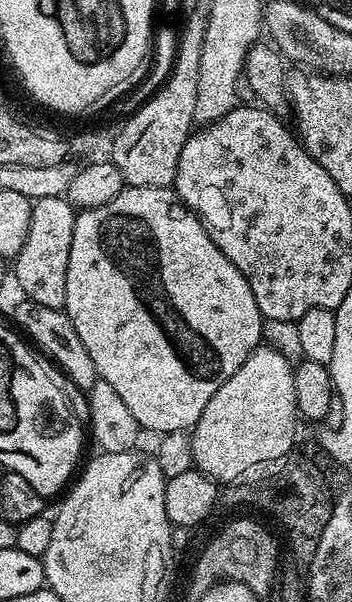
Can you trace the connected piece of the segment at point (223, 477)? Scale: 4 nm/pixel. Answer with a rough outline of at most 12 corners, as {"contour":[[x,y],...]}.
{"contour":[[259,345],[189,436],[219,484],[291,454],[294,370]]}

